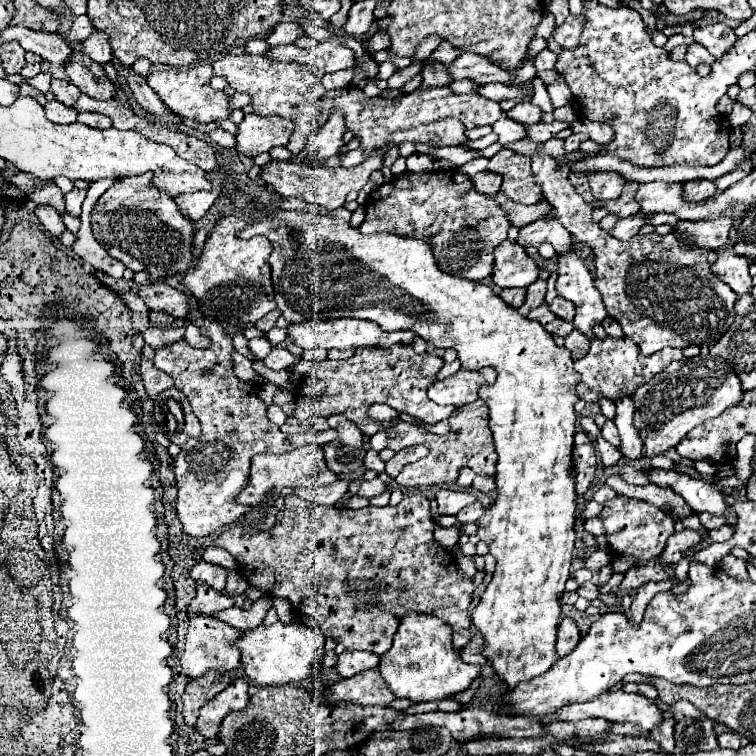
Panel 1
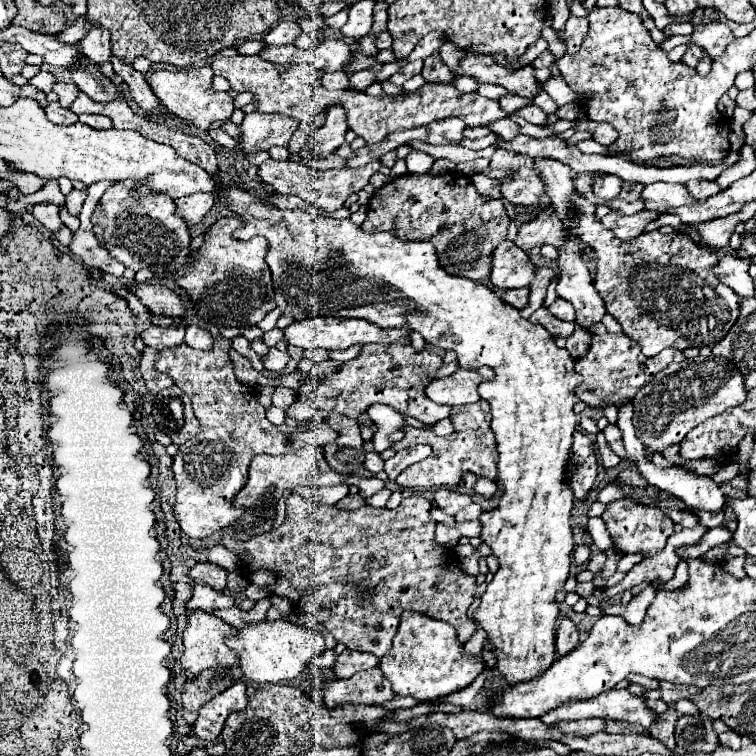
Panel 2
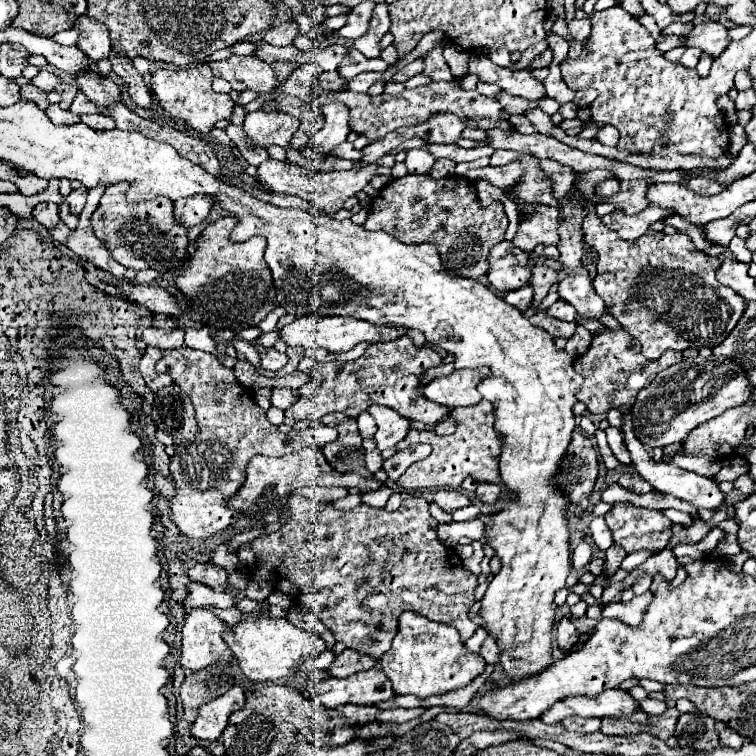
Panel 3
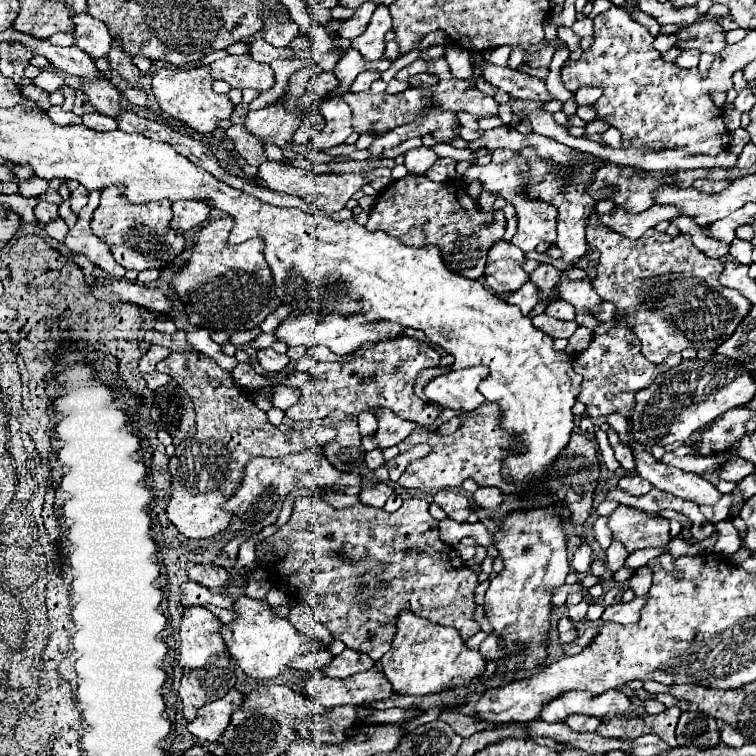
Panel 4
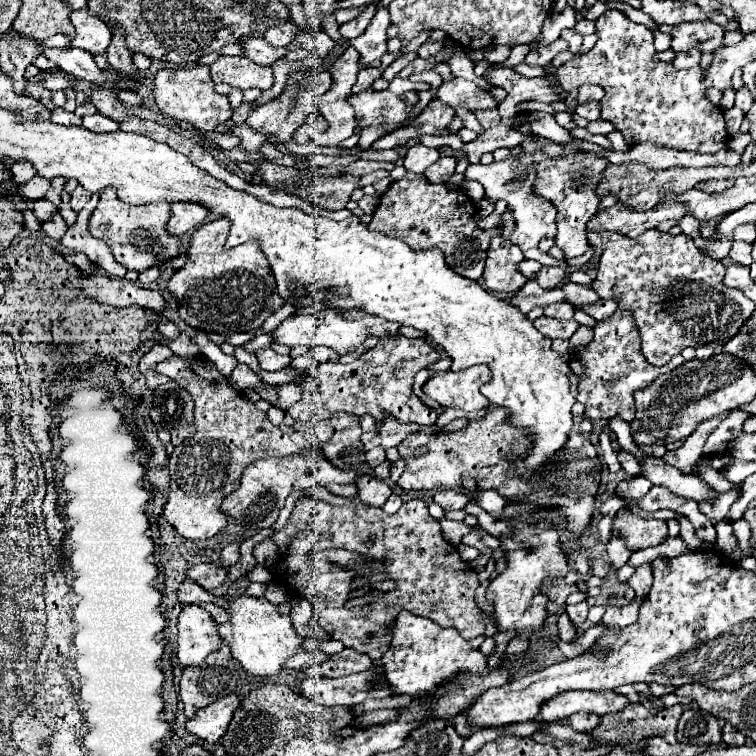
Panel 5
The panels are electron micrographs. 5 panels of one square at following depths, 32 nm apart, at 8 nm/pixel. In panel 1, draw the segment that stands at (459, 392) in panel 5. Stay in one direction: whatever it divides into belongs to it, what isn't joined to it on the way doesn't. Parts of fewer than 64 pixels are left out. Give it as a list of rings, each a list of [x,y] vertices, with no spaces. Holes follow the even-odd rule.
[[[482,368],[482,370],[458,370],[446,380],[438,380],[428,388],[428,398],[436,404],[452,404],[452,406],[466,406],[474,400],[478,400],[478,388],[492,384],[496,378],[494,368]]]

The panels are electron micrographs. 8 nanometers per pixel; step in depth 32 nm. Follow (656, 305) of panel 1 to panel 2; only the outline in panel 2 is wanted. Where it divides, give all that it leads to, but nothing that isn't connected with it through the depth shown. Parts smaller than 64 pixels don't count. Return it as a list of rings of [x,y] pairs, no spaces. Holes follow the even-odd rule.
[[[536,158],[534,170],[540,180],[544,180],[546,194],[550,196],[560,222],[568,226],[582,244],[596,252],[594,286],[600,292],[608,314],[620,322],[626,336],[640,344],[644,356],[656,356],[664,348],[712,348],[728,334],[738,318],[740,296],[716,280],[712,266],[716,264],[718,254],[696,246],[682,232],[660,234],[654,230],[636,236],[632,242],[618,240],[594,218],[596,206],[574,190],[574,172],[570,166],[564,166],[554,158]],[[568,208],[580,212],[578,222],[570,220]]]

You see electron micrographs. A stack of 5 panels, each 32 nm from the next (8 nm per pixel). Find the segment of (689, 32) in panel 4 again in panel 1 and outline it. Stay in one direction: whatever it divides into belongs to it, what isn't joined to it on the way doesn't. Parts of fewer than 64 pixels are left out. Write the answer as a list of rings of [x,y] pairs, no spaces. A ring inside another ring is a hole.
[[[710,24],[704,28],[698,28],[694,32],[694,40],[702,46],[708,48],[708,52],[716,58],[724,56],[724,52],[728,52],[728,48],[736,42],[736,34],[730,26],[726,24]]]

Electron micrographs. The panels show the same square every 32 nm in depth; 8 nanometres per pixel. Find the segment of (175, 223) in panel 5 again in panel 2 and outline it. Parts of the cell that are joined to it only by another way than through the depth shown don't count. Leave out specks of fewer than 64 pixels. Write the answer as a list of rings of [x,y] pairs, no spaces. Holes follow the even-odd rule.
[[[202,192],[202,194],[192,194],[192,196],[184,196],[174,200],[178,206],[178,214],[188,222],[188,224],[196,224],[204,218],[204,214],[212,208],[216,198],[216,192]]]

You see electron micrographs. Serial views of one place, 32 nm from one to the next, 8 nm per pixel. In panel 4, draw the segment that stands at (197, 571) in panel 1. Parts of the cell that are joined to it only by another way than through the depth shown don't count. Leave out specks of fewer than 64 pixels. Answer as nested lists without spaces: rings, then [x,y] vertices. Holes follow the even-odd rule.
[[[196,564],[194,568],[188,570],[188,578],[214,592],[222,592],[228,582],[228,572],[214,564]]]

